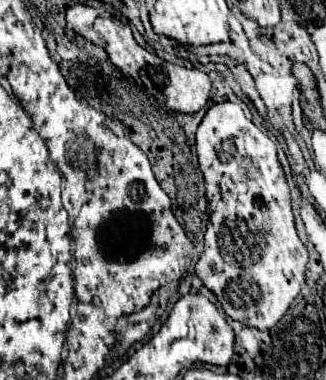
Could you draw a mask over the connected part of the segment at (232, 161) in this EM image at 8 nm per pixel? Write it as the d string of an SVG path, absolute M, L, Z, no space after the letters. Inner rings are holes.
M220 102L208 108L196 130L196 154L198 168L204 172L210 212L204 234L204 252L196 262L196 274L204 286L216 294L220 306L232 320L258 330L270 330L300 294L308 262L306 246L300 242L294 228L290 190L276 156L276 146L260 128L252 124L252 120L244 116L240 104Z

